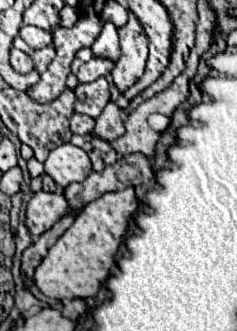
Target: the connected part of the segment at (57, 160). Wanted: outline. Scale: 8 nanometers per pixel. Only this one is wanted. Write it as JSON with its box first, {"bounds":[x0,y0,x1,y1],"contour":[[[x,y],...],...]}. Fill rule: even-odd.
{"bounds":[44,143,92,187],"contour":[[[62,143],[50,151],[44,169],[56,181],[56,185],[68,187],[74,181],[84,181],[92,173],[92,163],[84,149],[72,143]]]}

